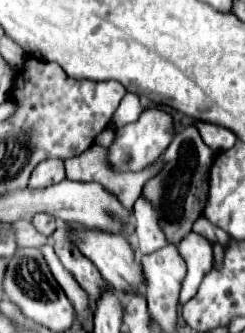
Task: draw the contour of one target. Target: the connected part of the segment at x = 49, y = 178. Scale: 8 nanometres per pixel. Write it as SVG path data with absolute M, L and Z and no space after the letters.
M47 159L41 161L31 179L29 179L29 187L37 189L37 187L49 187L53 183L59 183L65 179L65 169L63 169L63 161L61 159Z

